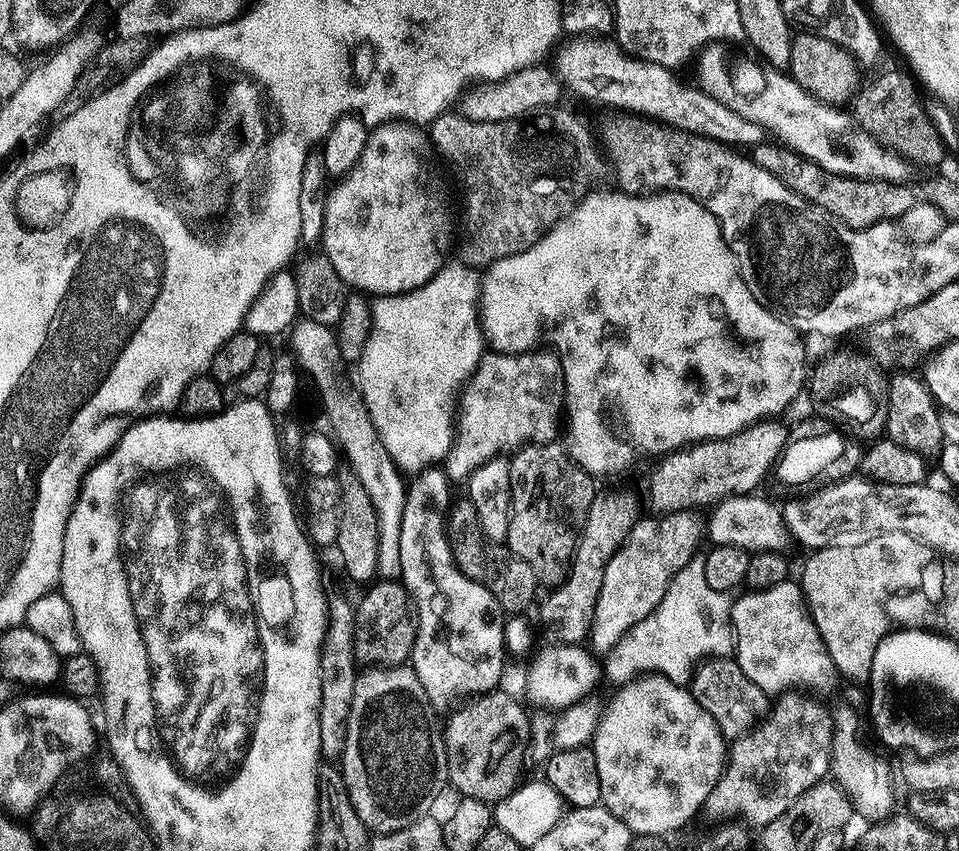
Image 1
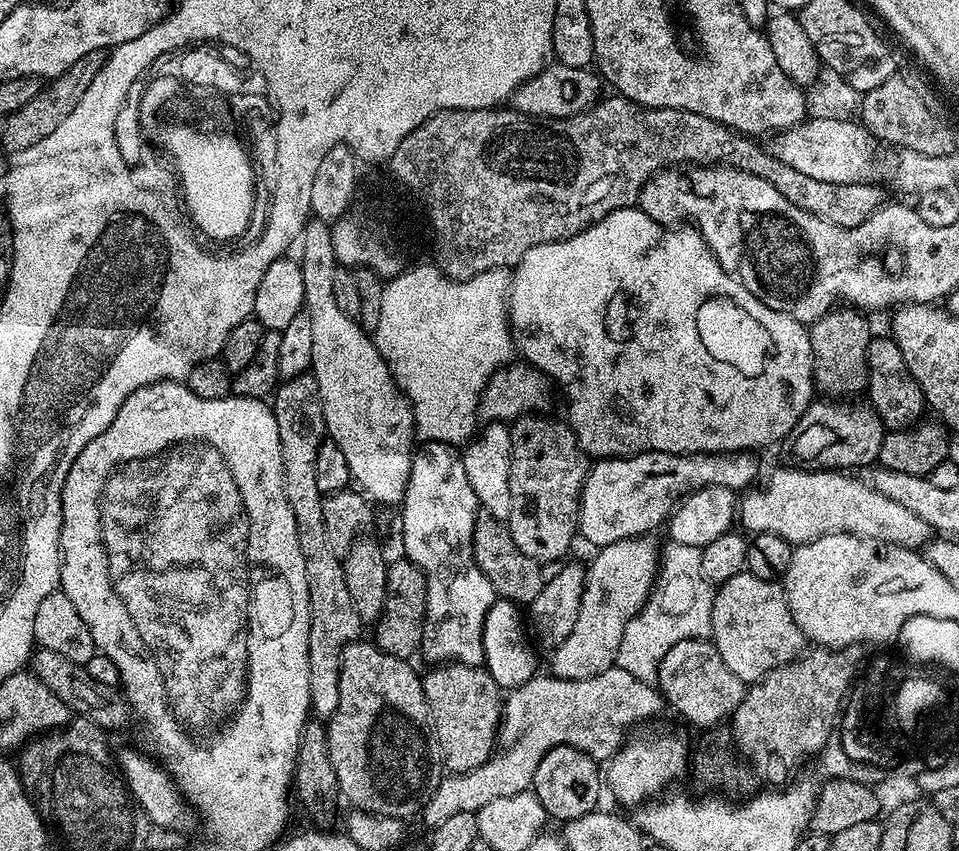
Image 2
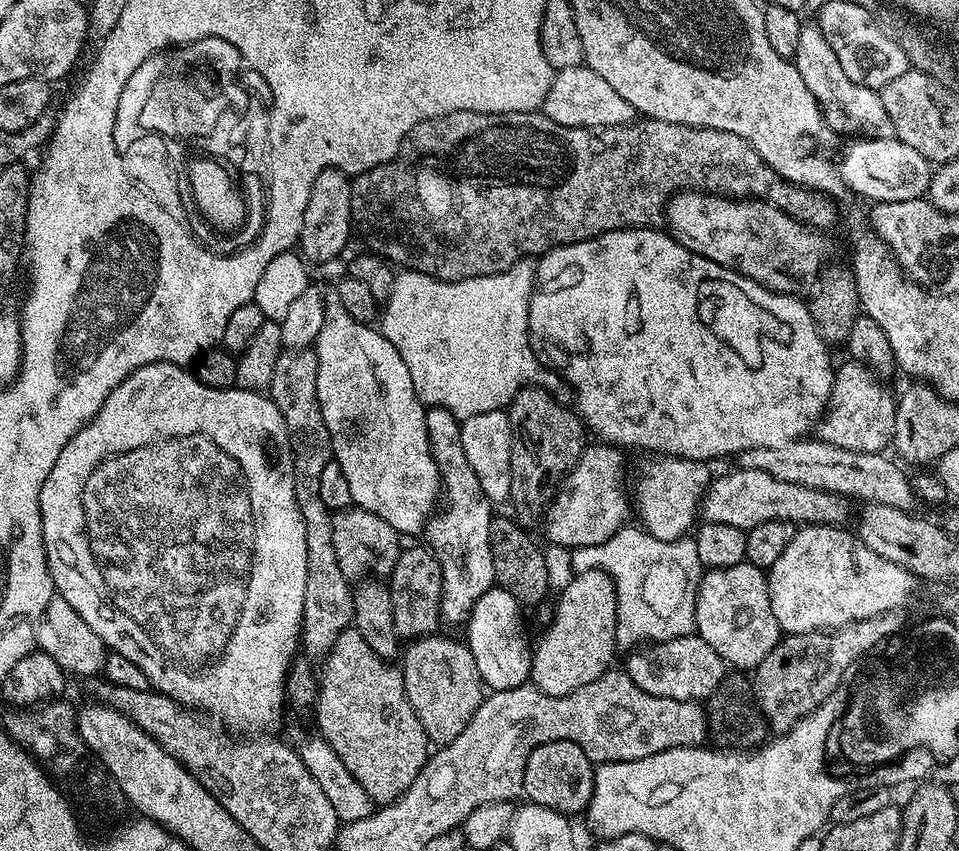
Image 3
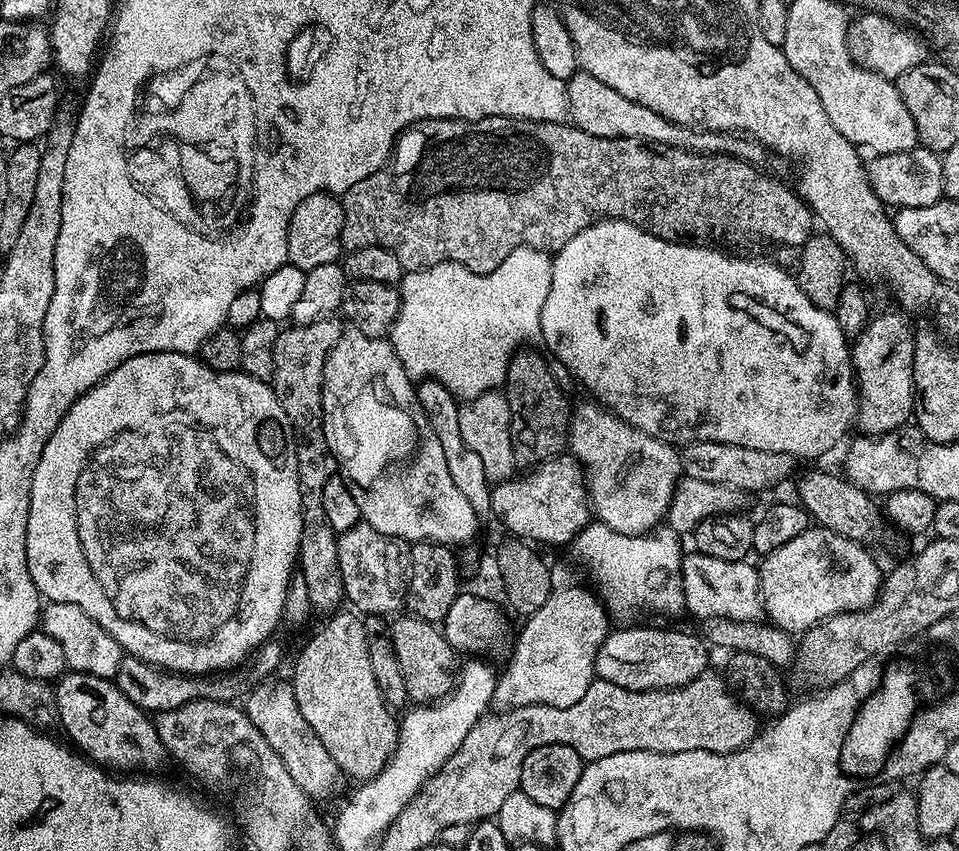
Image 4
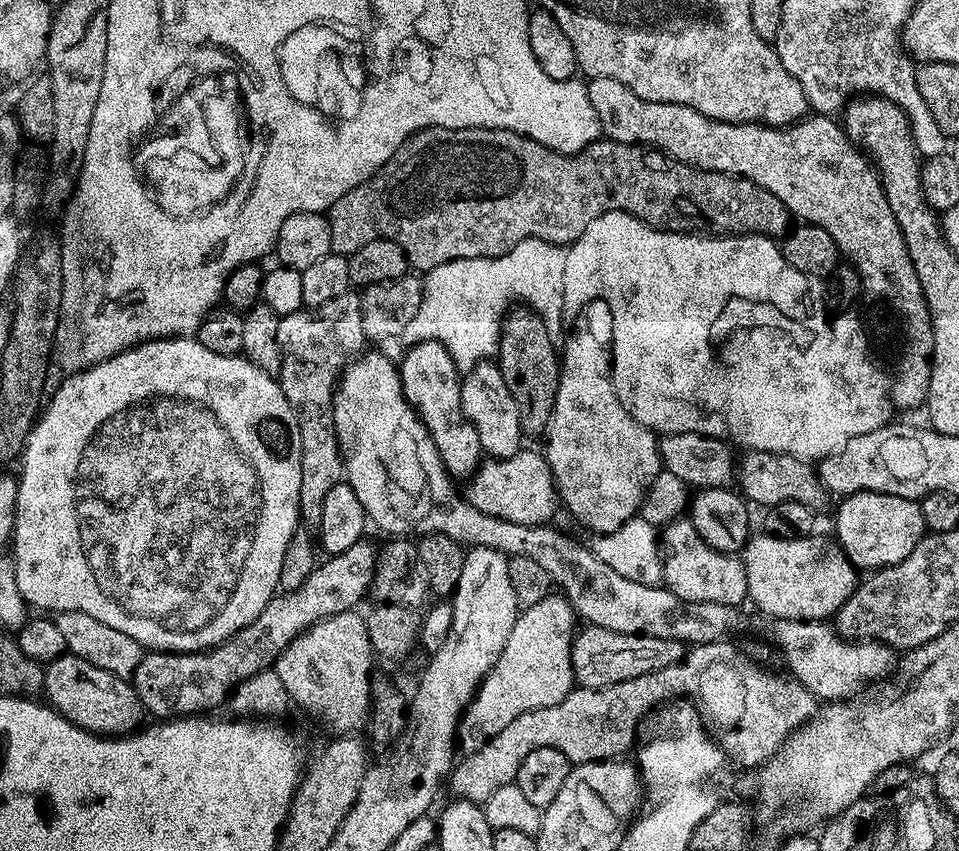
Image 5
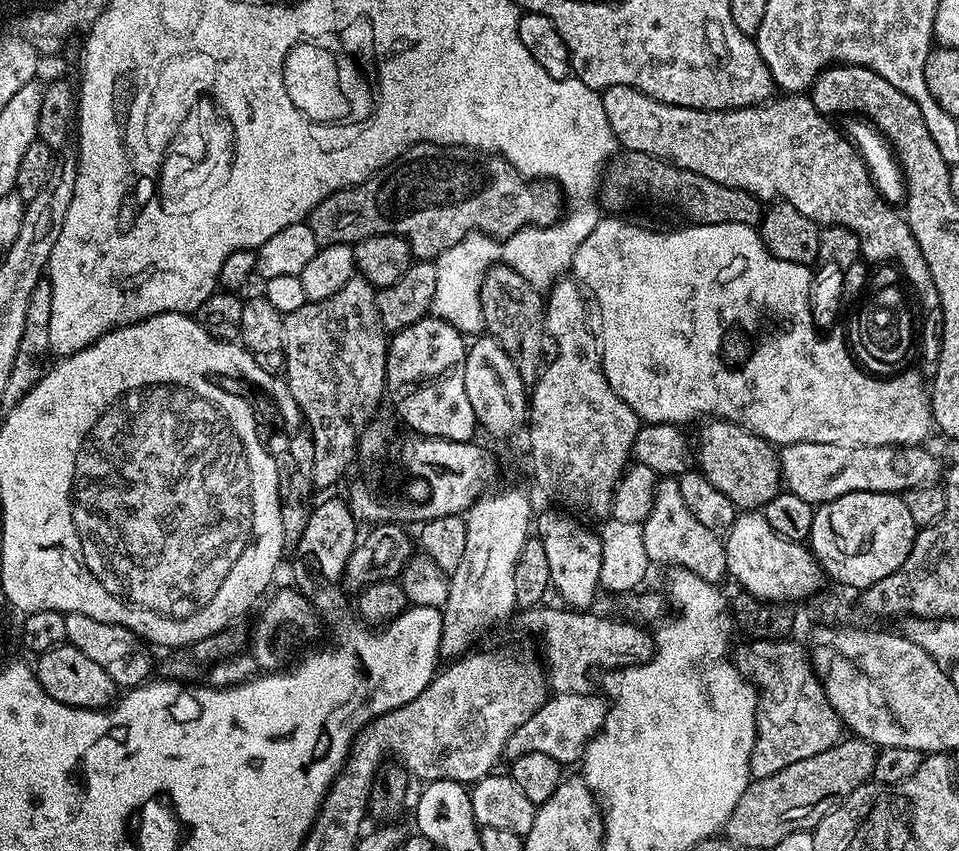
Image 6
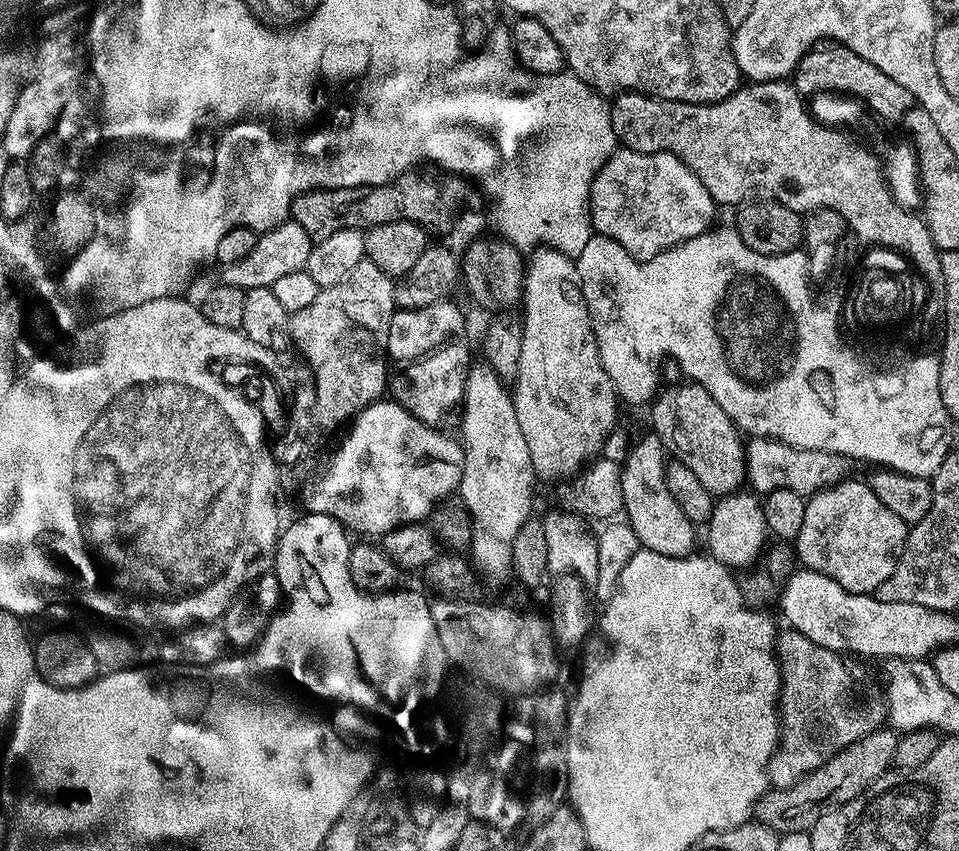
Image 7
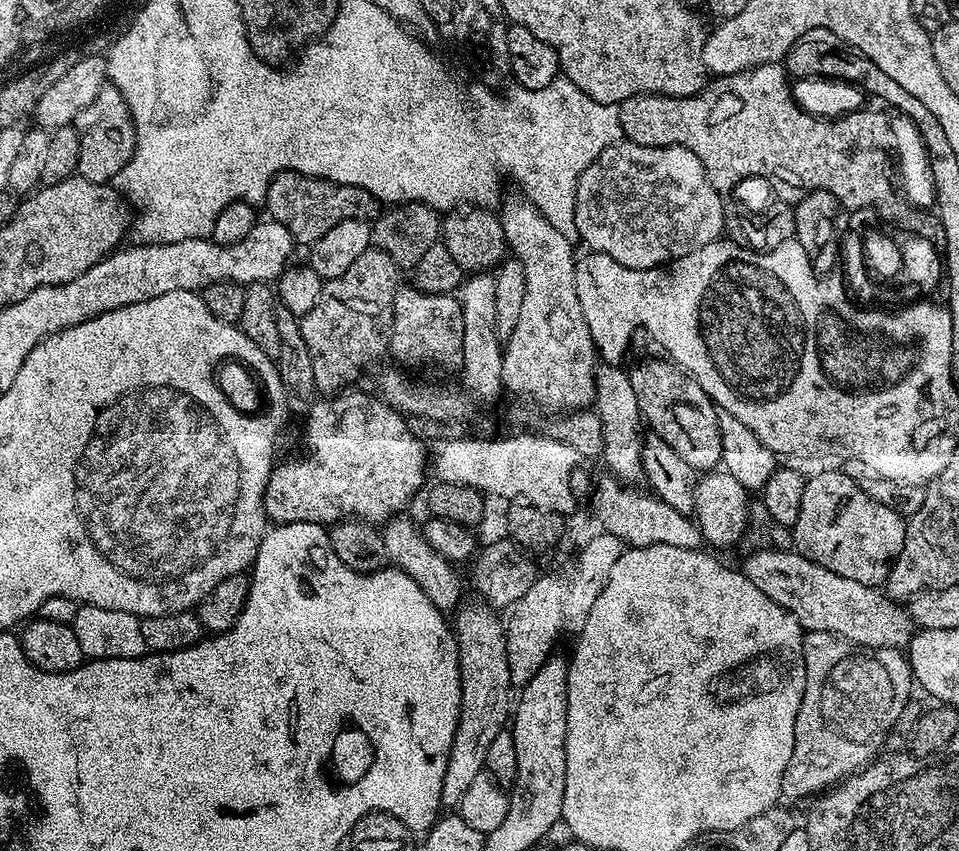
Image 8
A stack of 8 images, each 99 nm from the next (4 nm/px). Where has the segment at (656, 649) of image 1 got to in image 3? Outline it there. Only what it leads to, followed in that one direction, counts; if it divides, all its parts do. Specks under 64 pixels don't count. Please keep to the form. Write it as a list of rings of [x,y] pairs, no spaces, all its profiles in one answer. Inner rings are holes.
[[[625,526],[598,546],[577,548],[571,553],[573,573],[598,571],[612,579],[616,587],[616,646],[635,650],[642,642],[663,642],[679,636],[691,636],[696,630],[696,590],[700,587],[702,565],[695,539],[659,540],[643,527]]]

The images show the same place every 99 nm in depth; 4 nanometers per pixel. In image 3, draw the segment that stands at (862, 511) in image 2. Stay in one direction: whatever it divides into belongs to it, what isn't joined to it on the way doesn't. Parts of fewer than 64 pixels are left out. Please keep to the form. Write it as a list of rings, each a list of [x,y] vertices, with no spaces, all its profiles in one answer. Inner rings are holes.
[[[737,467],[735,471],[728,472],[725,476],[717,475],[704,491],[699,515],[707,523],[722,522],[722,526],[738,526],[745,530],[759,526],[761,522],[775,520],[785,520],[797,526],[840,526],[845,523],[843,520],[848,516],[848,504],[843,496],[784,482],[758,469]]]

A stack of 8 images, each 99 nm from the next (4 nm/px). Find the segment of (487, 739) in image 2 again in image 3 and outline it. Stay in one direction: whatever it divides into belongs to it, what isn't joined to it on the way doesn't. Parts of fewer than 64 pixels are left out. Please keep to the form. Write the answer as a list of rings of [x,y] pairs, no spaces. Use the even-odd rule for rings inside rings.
[[[440,635],[413,640],[405,647],[408,649],[404,648],[402,652],[406,698],[410,706],[414,706],[414,714],[418,714],[422,730],[426,730],[429,741],[436,746],[454,742],[454,738],[462,734],[486,695],[486,685],[480,679],[476,659],[467,643],[460,641],[459,644],[448,636]]]

